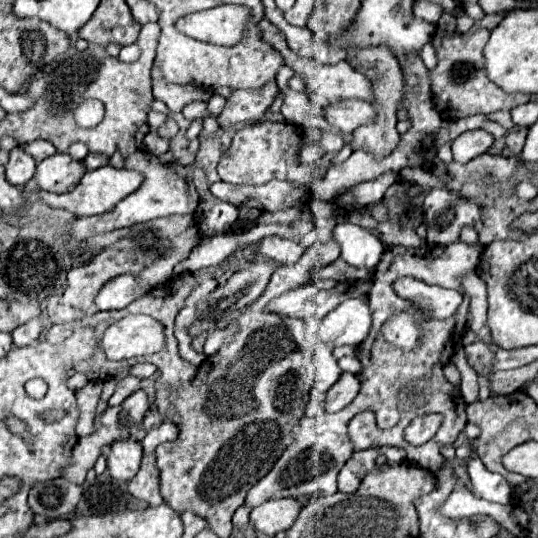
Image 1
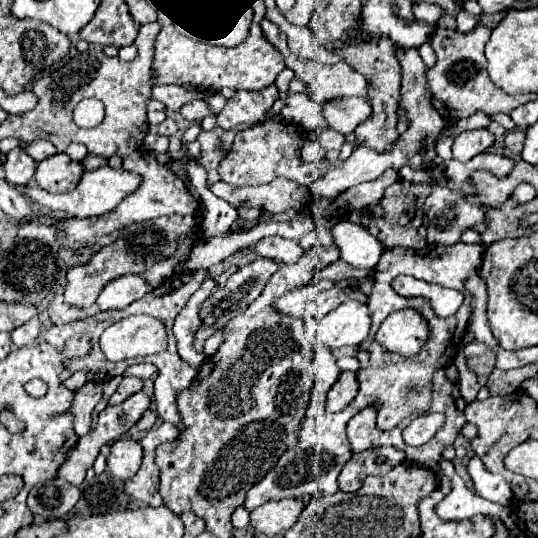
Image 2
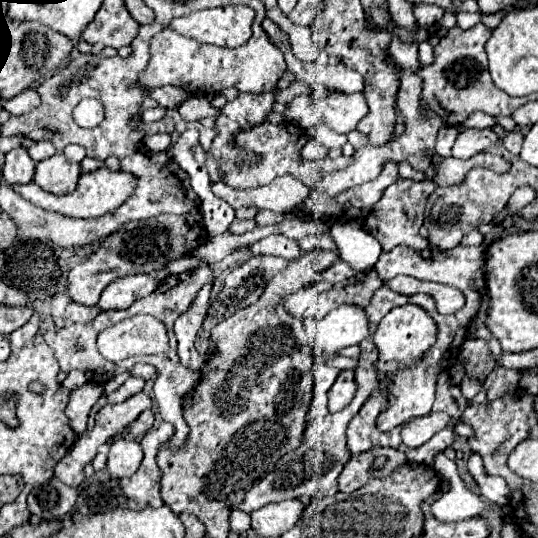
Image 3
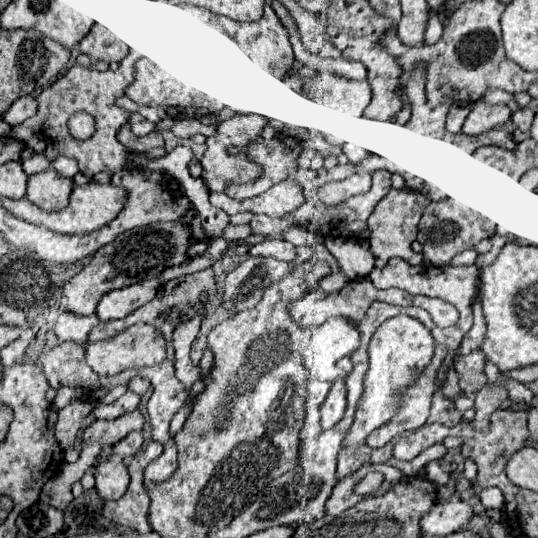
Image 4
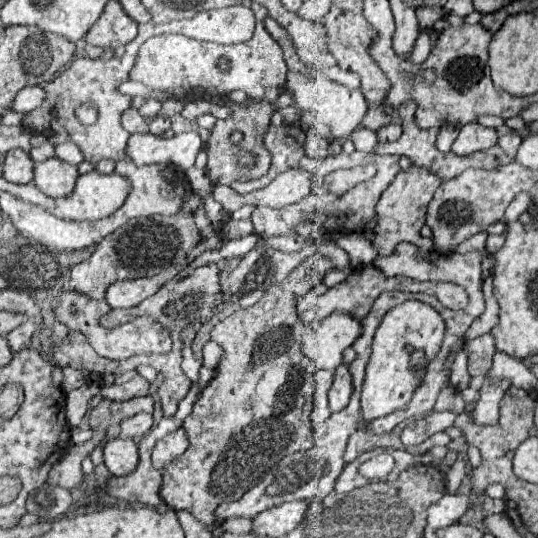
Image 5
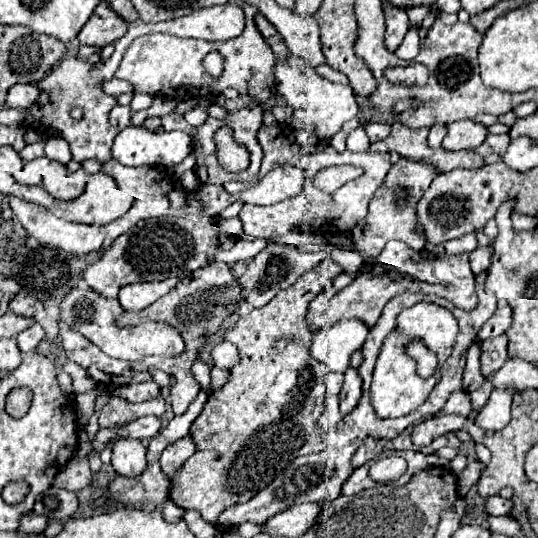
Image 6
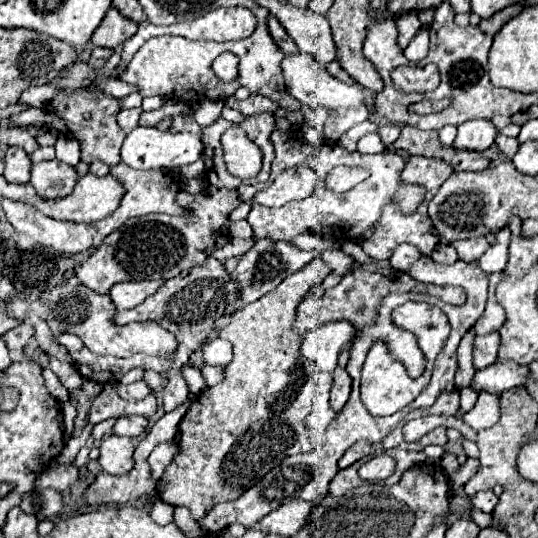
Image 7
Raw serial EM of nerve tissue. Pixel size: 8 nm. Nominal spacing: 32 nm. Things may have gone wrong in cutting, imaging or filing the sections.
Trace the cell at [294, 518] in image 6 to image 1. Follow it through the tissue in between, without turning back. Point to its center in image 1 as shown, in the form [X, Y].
[278, 515]

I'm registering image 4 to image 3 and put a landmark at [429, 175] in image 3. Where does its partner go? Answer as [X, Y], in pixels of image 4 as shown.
[421, 191]

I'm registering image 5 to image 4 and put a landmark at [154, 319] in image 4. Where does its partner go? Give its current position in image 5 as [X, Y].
[157, 312]

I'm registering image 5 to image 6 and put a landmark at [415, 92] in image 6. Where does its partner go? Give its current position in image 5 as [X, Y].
[425, 94]

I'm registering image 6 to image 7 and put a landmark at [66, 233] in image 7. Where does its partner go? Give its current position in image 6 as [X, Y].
[76, 235]

